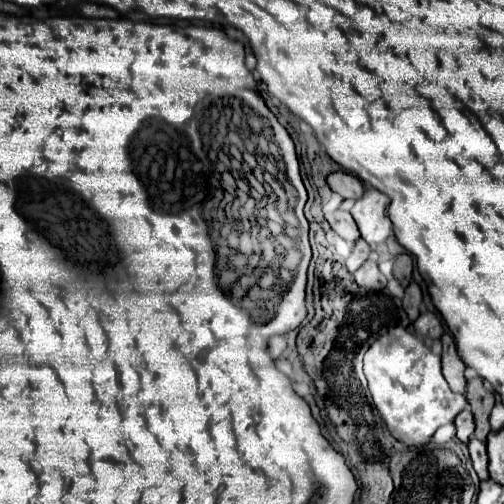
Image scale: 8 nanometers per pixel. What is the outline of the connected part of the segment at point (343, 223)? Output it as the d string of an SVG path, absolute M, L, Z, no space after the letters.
M343 210L331 212L331 214L327 214L327 222L345 242L355 244L359 240L359 228L357 228L357 224L349 212L343 212Z

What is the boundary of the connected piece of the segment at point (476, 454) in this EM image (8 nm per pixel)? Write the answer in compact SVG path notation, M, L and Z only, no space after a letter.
M475 436L469 440L469 454L471 454L471 462L473 462L473 468L479 476L479 480L489 480L487 450L485 450L485 444L481 440L477 440Z

